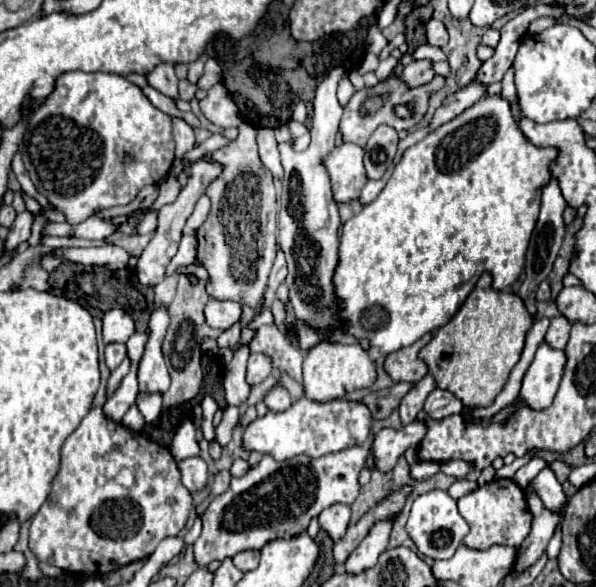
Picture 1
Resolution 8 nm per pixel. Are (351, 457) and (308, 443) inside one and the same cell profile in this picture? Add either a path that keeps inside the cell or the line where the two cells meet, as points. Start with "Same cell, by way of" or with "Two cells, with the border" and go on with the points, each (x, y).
Two cells, with the border (264, 455), (270, 454), (278, 461), (288, 460), (301, 454), (318, 458), (325, 456), (325, 454), (340, 452), (345, 448), (365, 446)

